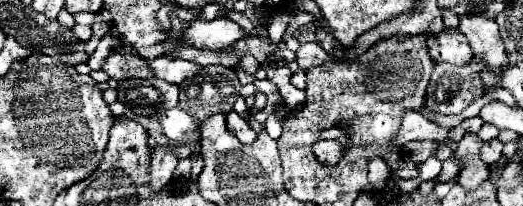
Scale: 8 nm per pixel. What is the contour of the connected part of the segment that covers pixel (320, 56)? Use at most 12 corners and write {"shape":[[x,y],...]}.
{"shape":[[301,44],[297,50],[299,68],[307,70],[327,60],[329,56],[319,44]]}

